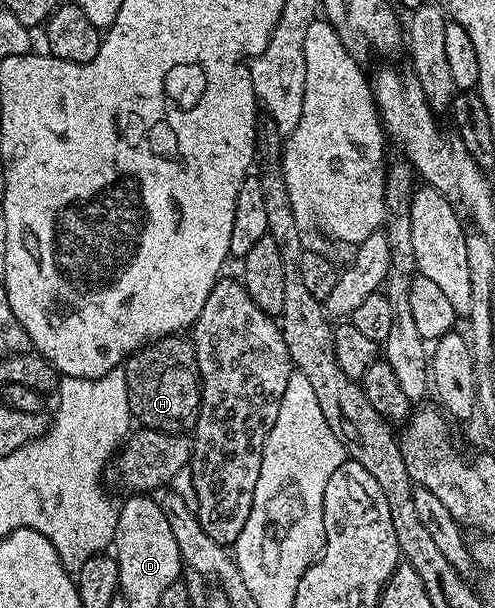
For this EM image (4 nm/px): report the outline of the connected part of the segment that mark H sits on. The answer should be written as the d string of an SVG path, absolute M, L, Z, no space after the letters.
M188 336L159 337L142 345L137 352L129 354L123 368L129 411L138 426L160 433L180 434L196 426L197 414L201 411L201 376L197 370L195 347Z

